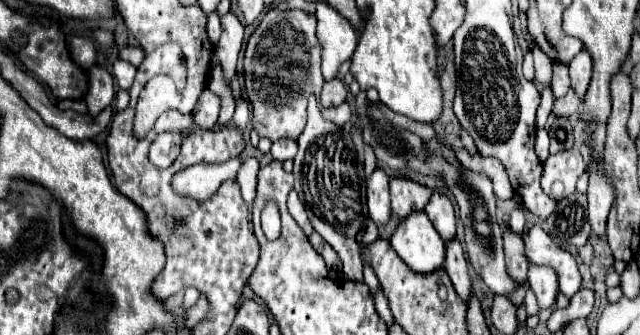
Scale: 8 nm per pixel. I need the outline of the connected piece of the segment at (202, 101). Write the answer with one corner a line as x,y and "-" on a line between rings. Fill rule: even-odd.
204,89
204,93
200,95
192,115
194,115
194,125
200,129
212,129
216,125
220,113
220,97
216,93
212,93
210,89

